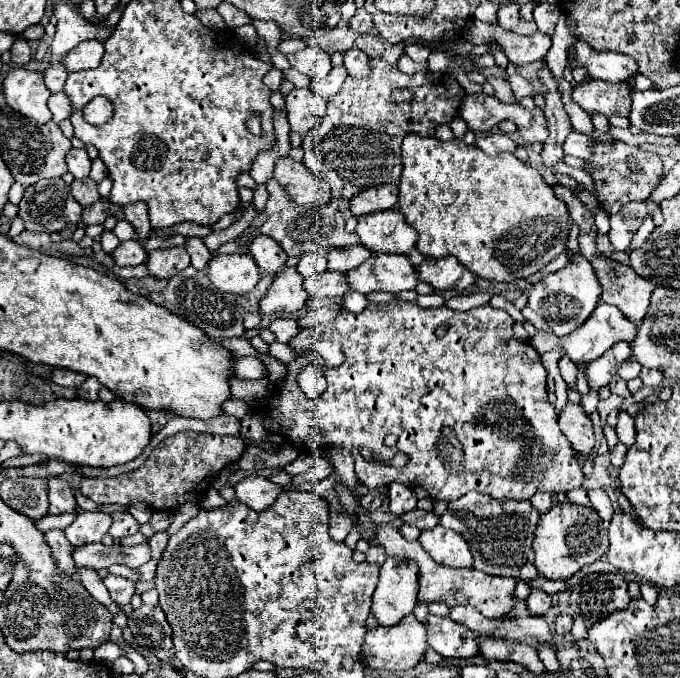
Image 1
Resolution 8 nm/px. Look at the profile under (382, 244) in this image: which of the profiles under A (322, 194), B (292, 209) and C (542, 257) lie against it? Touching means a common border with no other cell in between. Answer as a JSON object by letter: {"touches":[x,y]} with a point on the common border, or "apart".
{"A":"apart","B":{"touches":[358,237]},"C":{"touches":[408,224]}}

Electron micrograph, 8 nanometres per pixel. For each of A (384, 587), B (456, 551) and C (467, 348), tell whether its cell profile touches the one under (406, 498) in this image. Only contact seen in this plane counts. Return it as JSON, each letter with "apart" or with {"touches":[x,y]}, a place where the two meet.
{"A":"apart","B":"apart","C":{"touches":[398,482]}}

